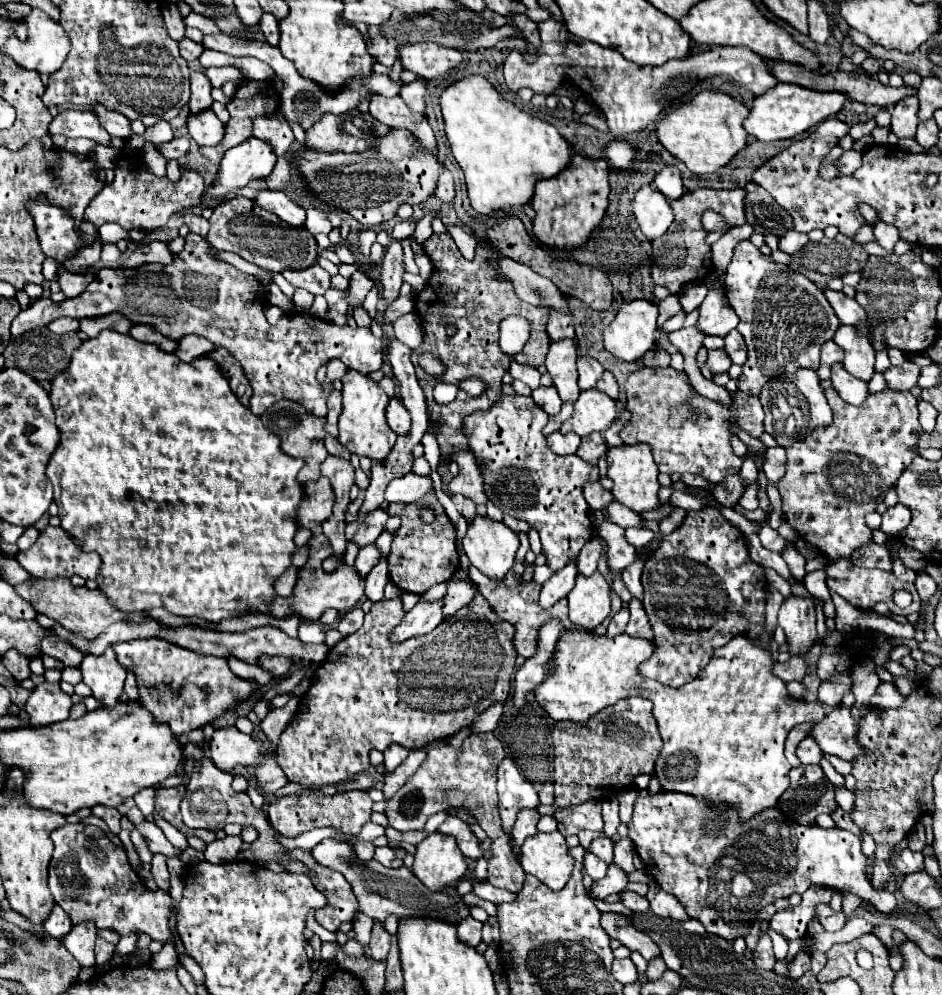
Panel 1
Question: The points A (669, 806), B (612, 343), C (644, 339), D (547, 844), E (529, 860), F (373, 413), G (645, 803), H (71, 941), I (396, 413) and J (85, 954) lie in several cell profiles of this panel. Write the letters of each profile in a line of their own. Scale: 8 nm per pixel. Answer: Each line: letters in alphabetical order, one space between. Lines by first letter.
A G
B C
D E
F
H J
I

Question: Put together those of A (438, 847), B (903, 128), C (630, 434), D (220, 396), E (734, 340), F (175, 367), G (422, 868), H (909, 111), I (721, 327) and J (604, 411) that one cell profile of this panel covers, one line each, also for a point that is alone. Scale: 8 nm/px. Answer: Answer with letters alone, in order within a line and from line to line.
A G
B H
C
D F
E
I
J

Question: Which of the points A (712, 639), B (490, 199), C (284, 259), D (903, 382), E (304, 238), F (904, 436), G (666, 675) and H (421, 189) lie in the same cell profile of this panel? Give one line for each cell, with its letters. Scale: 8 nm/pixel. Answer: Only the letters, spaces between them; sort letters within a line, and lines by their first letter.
A G
B
C E
D
F
H

